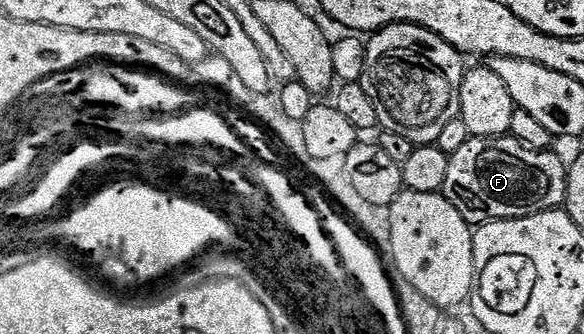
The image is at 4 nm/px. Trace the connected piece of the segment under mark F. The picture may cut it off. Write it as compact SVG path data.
M511 136L469 137L468 142L449 157L442 193L469 224L525 218L538 212L559 210L566 196L568 166L552 153L551 149L531 150Z

